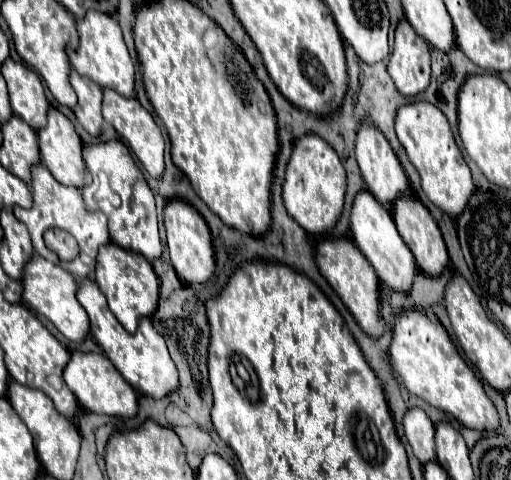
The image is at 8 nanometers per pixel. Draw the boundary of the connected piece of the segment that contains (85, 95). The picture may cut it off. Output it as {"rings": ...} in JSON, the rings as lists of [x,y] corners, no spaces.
{"rings":[[[71,69],[69,79],[79,97],[77,105],[73,107],[73,113],[77,115],[79,123],[85,127],[85,131],[89,135],[99,137],[101,125],[103,125],[103,115],[101,115],[103,91],[101,91],[101,87],[95,85],[95,81],[91,81],[89,77],[81,77],[79,73],[75,73],[75,69]]]}

